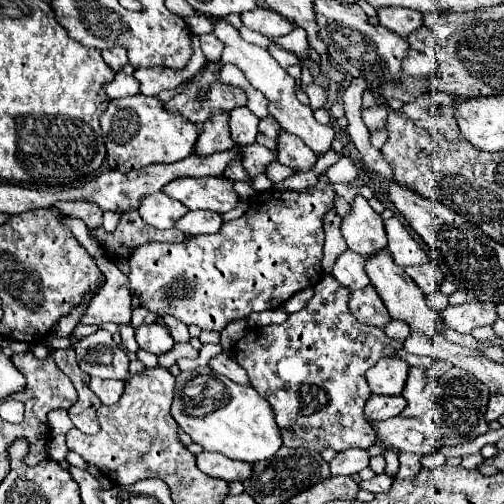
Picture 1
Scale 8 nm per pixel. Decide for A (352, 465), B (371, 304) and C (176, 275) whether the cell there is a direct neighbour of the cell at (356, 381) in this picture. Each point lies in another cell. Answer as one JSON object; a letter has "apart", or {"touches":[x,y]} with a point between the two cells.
{"A":{"touches":[352,447]},"B":{"touches":[356,318]},"C":{"touches":[318,281]}}

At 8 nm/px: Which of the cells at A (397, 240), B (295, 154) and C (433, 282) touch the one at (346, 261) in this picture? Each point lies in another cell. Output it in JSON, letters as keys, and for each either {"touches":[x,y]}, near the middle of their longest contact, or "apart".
{"A":"apart","B":"apart","C":"apart"}

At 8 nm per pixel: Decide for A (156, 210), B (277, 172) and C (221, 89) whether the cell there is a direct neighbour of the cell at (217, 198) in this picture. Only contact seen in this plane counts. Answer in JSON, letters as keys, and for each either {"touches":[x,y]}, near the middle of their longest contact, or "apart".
{"A":{"touches":[175,199]},"B":"apart","C":"apart"}

